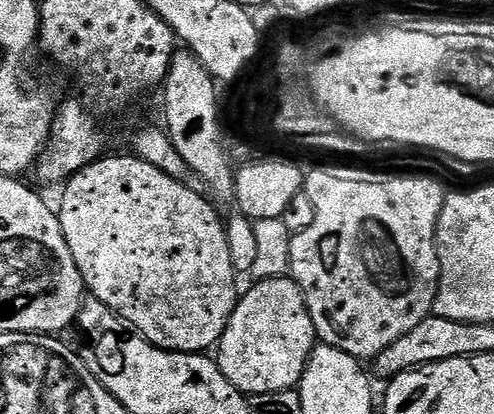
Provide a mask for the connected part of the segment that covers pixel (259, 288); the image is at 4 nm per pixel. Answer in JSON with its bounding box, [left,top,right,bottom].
[218,276,317,396]

